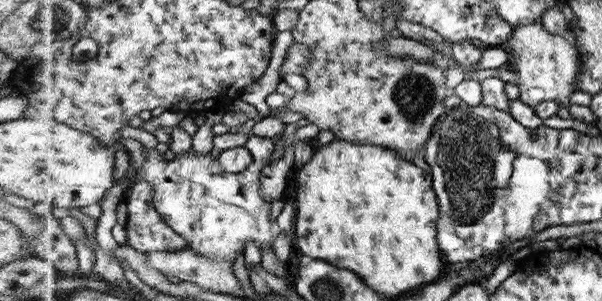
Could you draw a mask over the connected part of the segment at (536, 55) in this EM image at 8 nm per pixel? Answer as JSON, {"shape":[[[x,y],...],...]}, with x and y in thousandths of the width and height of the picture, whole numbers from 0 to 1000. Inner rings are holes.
{"shape":[[[895,63],[859,83],[846,130],[829,153],[846,179],[846,226],[859,246],[865,339],[889,355],[900,339],[925,336],[934,355],[945,355],[945,316],[958,302],[955,276],[967,213],[962,166],[949,133],[902,96],[900,63]]]}

